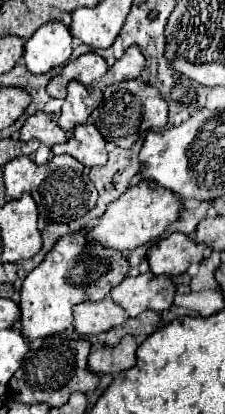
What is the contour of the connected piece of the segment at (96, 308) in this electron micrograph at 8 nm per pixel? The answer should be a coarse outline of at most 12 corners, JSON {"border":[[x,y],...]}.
{"border":[[110,298],[74,306],[80,336],[124,324],[126,312]]}

